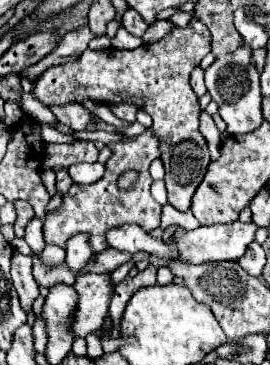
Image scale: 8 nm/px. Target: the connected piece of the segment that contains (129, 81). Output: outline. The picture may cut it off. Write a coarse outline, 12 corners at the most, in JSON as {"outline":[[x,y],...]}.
{"outline":[[197,16],[159,42],[47,68],[47,106],[127,100],[161,140],[169,204],[187,212],[209,164],[189,74]]}

